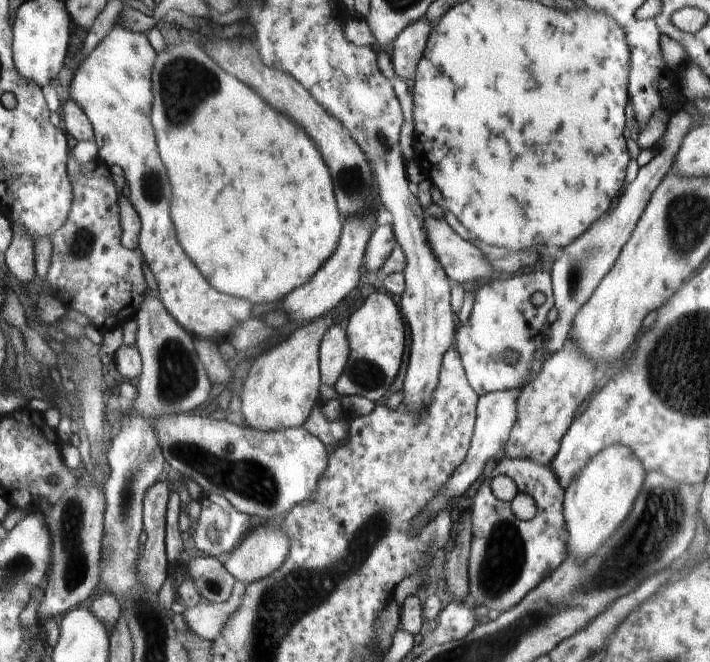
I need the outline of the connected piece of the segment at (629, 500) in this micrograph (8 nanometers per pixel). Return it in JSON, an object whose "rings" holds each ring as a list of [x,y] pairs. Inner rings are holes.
{"rings":[[[611,445],[589,460],[586,467],[565,488],[564,518],[568,530],[568,552],[578,563],[586,563],[600,546],[624,524],[634,509],[645,482],[644,466],[625,445]]]}

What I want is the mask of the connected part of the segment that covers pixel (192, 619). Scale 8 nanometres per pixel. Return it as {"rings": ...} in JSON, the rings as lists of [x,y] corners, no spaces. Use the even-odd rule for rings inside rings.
{"rings":[[[236,581],[233,595],[226,603],[213,604],[203,602],[196,606],[187,606],[184,612],[185,620],[189,628],[198,634],[202,640],[214,641],[228,618],[240,605],[242,594],[245,592],[246,584]]]}

